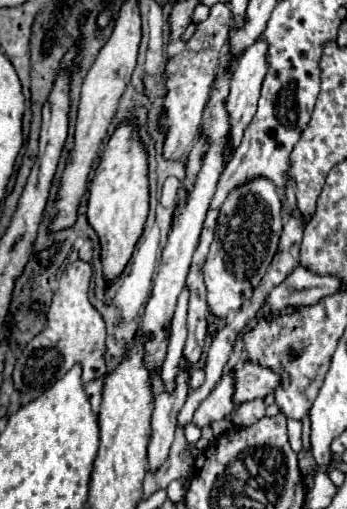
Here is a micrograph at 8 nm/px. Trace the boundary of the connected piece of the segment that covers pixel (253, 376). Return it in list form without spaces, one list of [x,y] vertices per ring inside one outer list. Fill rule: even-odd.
[[[247,362],[241,368],[235,368],[233,378],[235,378],[235,392],[233,392],[235,406],[255,398],[265,398],[281,382],[279,374],[255,362]]]

